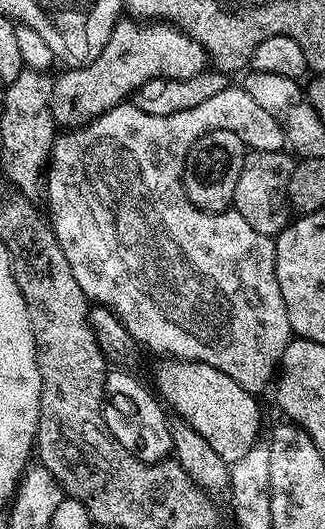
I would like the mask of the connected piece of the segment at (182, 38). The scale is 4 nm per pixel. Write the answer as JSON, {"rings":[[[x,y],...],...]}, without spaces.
{"rings":[[[120,20],[113,28],[105,48],[101,48],[101,56],[87,66],[77,66],[64,69],[60,78],[56,77],[51,83],[51,107],[53,120],[63,128],[74,128],[84,125],[109,112],[114,106],[126,103],[134,95],[145,80],[154,78],[176,78],[185,80],[189,76],[197,76],[208,69],[207,53],[186,32],[172,26],[170,22],[158,20]]]}

